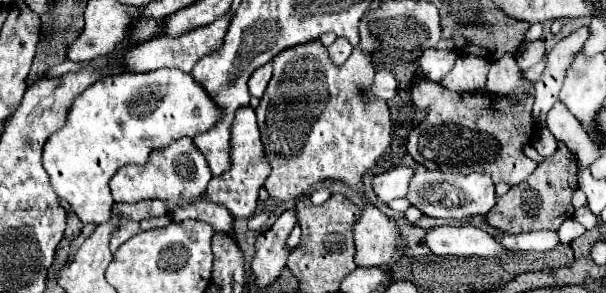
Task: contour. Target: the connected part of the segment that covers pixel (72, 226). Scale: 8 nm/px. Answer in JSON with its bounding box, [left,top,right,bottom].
[64,212,82,240]

